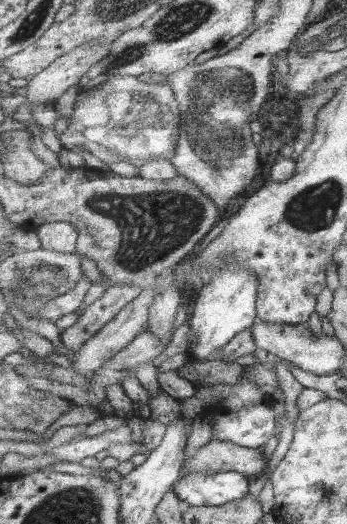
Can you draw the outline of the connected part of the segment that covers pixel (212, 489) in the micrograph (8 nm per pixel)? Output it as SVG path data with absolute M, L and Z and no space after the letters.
M235 470L209 475L205 475L205 472L191 472L176 483L173 491L189 506L220 507L249 495L251 482L247 475Z

